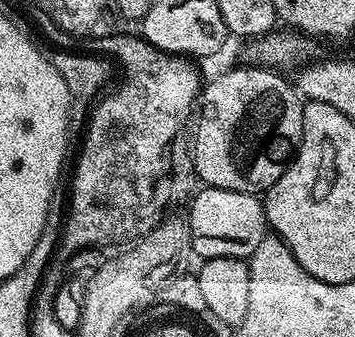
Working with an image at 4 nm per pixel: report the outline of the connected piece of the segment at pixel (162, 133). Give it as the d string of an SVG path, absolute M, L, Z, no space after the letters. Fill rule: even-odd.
M119 31L112 36L100 38L97 47L100 54L112 53L123 64L124 81L116 93L108 92L90 114L86 140L81 145L83 154L75 165L67 226L61 229L53 254L61 265L66 264L78 249L91 249L94 245L122 246L124 243L134 243L164 220L168 212L167 200L171 197L171 181L167 178L167 148L178 135L179 128L186 123L187 116L190 113L192 116L197 105L196 98L201 93L199 73L191 69L192 62L186 56L163 53L144 41L142 36L126 37Z

